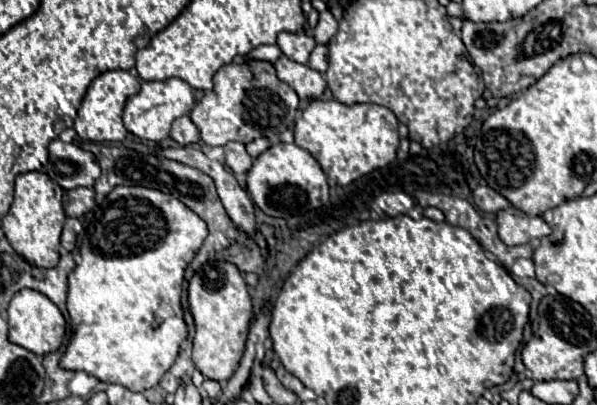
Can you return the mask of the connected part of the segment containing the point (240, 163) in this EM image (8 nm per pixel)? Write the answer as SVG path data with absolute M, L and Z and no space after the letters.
M231 141L231 143L227 143L223 149L225 149L225 165L227 165L233 173L239 175L239 173L247 173L247 171L251 169L253 159L247 155L243 143Z

